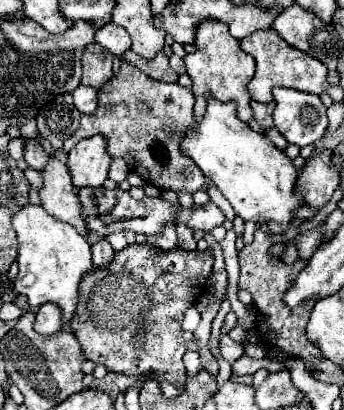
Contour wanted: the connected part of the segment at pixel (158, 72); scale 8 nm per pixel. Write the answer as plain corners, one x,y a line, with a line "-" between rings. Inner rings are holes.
126,50
126,52
122,54
122,58
124,58
128,64
140,68
140,70
142,70
146,76
150,76
150,78
156,78
156,80
162,80
162,82
176,82
176,78
178,78
178,74
176,74
174,70
170,70
168,58
166,58
164,52
158,52
152,60
144,60
144,58
140,58
138,54
134,54
132,50

